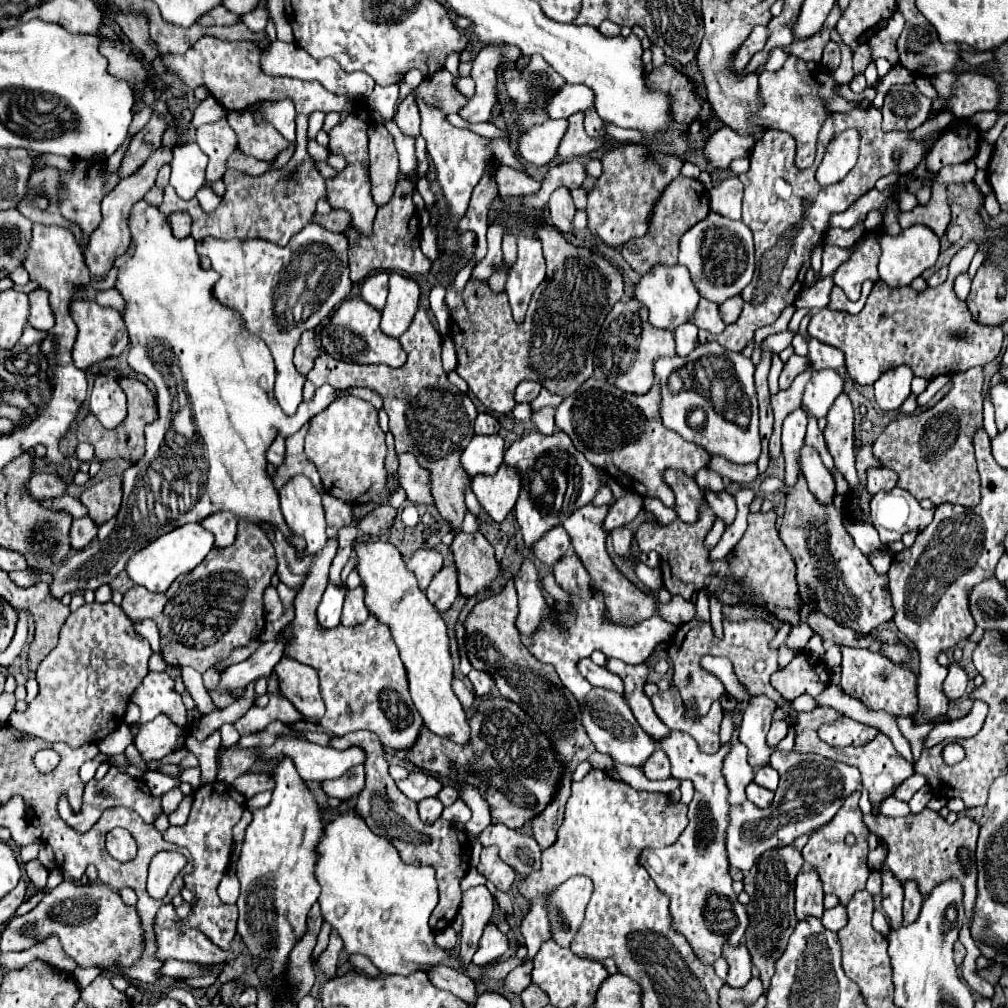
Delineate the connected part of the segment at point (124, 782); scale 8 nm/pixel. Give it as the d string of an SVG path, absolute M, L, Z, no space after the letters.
M111 767L109 773L107 773L101 781L91 779L89 783L86 783L85 793L83 793L83 809L81 809L81 813L73 813L71 807L67 805L67 799L65 799L65 797L59 799L59 803L57 803L57 811L59 811L61 819L63 819L69 827L73 827L73 829L85 833L85 831L89 831L89 829L97 823L97 819L101 817L104 810L119 806L125 806L133 809L133 811L137 811L137 813L143 817L145 823L153 823L153 821L155 821L155 819L157 819L162 813L161 799L153 797L151 793L147 793L147 791L145 791L135 779L131 779L129 775L119 773L117 767Z

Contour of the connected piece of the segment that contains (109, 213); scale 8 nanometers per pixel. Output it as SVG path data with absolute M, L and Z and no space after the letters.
M161 145L157 151L153 151L153 155L149 155L149 159L133 175L121 179L119 185L111 193L105 195L105 199L103 199L103 221L97 227L97 231L93 231L93 235L89 237L87 247L83 249L87 267L91 269L95 279L103 277L111 269L115 257L121 257L127 251L127 247L129 247L129 225L127 225L129 211L131 211L133 203L143 199L143 195L151 189L151 185L155 183L157 171L161 169L161 165L165 165L169 161L171 161L171 147L163 147Z

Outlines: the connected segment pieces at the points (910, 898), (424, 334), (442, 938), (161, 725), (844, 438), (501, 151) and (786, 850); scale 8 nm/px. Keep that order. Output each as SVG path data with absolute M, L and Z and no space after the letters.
M903 883L905 887L905 901L903 901L903 925L911 925L921 911L923 895L917 891L917 883Z
M419 309L409 329L399 337L403 349L407 351L407 363L399 369L387 365L349 365L341 363L325 353L315 359L315 367L309 371L307 381L315 387L329 383L335 389L347 387L367 387L381 395L383 409L389 415L389 431L395 437L395 451L413 453L417 463L429 471L429 485L433 495L433 505L447 519L453 529L463 523L467 507L463 503L463 491L469 485L469 477L461 471L459 457L467 447L473 433L473 423L477 409L469 395L461 393L453 383L449 383L447 373L441 367L441 341L439 333L427 317L425 309Z
M451 927L435 933L435 945L441 949L453 949L457 945L457 933Z
M159 715L157 719L141 727L133 727L131 731L135 737L135 747L139 749L145 761L157 761L169 755L177 745L181 745L189 737L187 729L175 727L165 715Z
M841 393L827 411L827 425L823 429L829 453L835 459L835 467L845 475L849 487L857 487L855 449L853 449L853 405L845 393Z
M489 139L489 149L493 151L493 157L495 157L499 163L523 171L523 167L521 167L517 155L513 153L513 149L509 147L507 141L503 141L503 139Z
M787 845L787 847L765 851L751 867L751 871L747 871L743 877L743 889L751 897L747 905L749 927L745 931L743 943L751 953L753 965L759 969L759 977L765 989L769 987L769 979L773 977L775 961L779 959L781 951L785 951L785 943L793 933L793 927L797 925L793 883L801 865L803 865L803 859L799 849L795 849L793 845Z

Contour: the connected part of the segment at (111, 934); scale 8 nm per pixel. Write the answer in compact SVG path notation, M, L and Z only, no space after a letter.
M63 881L47 891L33 911L13 917L7 923L1 935L1 951L23 951L49 935L57 935L65 953L81 967L109 967L115 961L129 965L141 955L143 935L135 907L127 907L119 893L105 883L77 885Z

